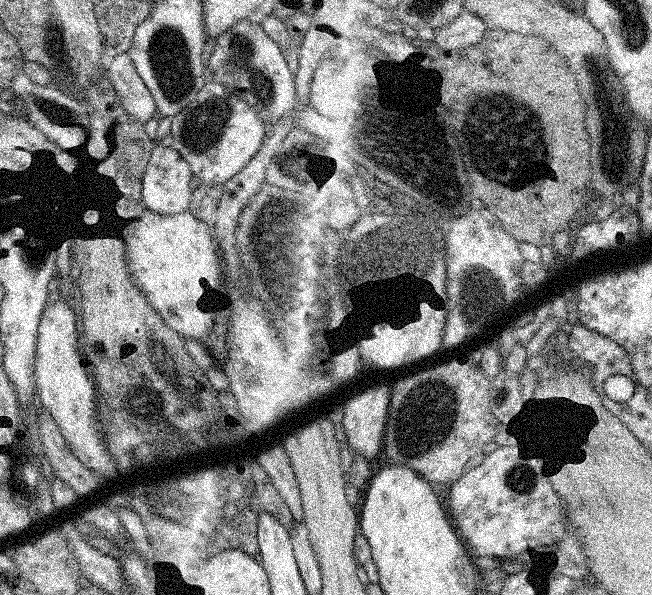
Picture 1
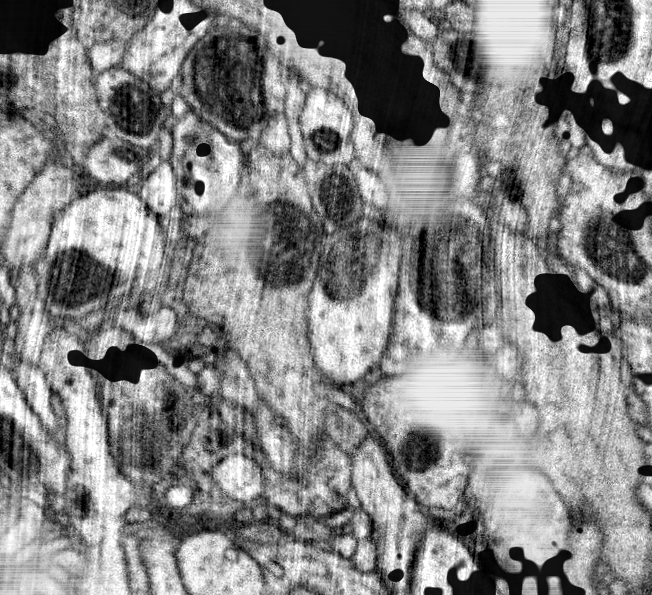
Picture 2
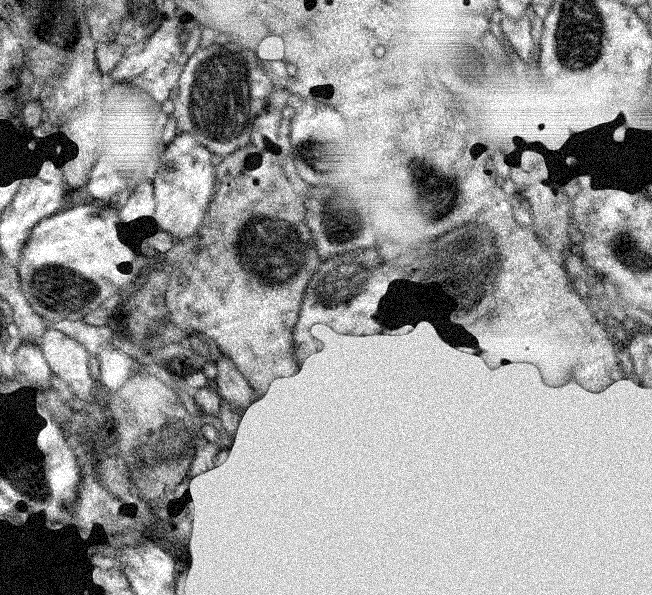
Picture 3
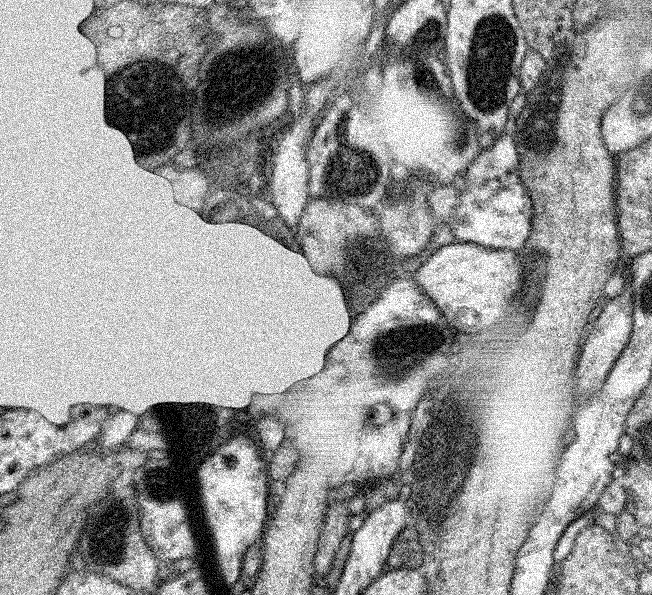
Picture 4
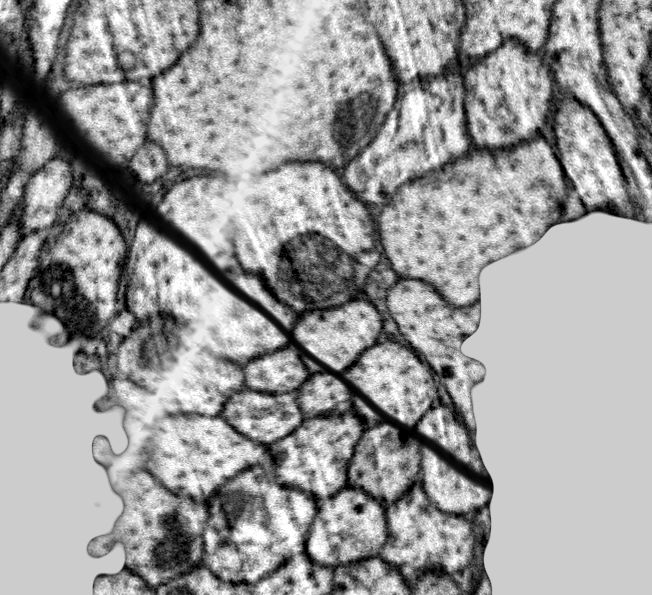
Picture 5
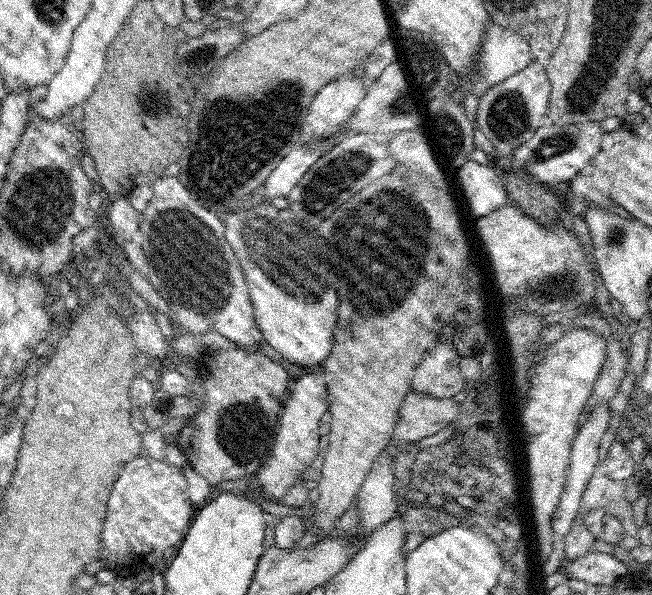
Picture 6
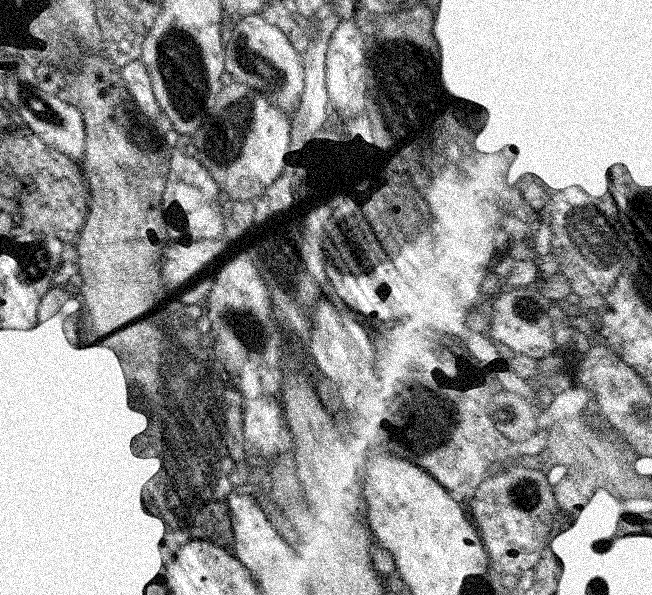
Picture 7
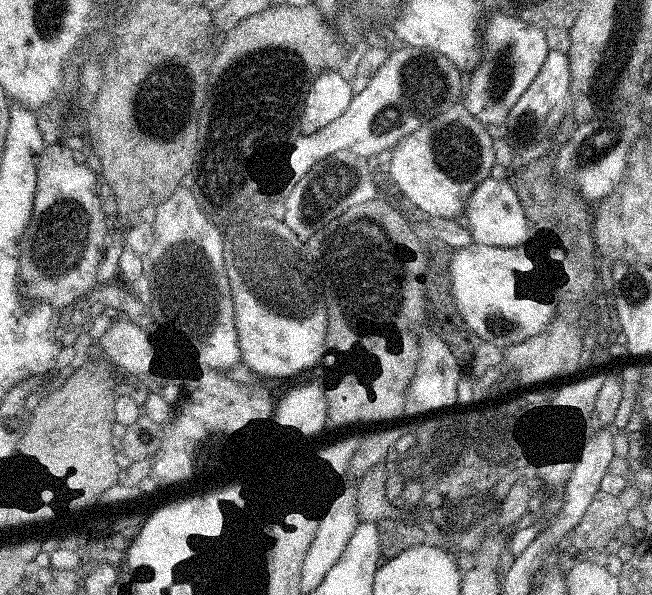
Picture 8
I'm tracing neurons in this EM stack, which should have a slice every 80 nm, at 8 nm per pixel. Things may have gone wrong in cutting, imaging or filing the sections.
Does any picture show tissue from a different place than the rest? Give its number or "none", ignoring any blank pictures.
5

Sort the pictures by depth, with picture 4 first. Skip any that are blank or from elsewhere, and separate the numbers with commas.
4, 7, 1, 8, 6, 2, 3

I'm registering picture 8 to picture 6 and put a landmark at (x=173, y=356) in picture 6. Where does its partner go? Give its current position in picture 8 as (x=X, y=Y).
(x=163, y=385)

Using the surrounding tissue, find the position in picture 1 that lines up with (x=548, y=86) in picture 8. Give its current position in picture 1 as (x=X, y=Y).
(x=125, y=83)

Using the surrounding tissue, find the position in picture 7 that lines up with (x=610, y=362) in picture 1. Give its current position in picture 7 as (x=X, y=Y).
(x=635, y=388)

